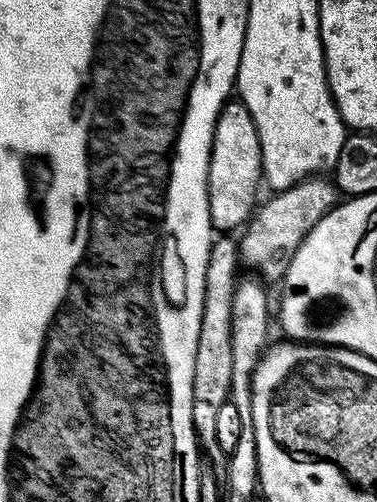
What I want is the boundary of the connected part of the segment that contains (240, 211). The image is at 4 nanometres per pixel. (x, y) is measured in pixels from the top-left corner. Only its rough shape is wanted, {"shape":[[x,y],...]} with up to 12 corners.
{"shape":[[240,100],[217,118],[207,168],[214,231],[259,205],[261,149]]}

